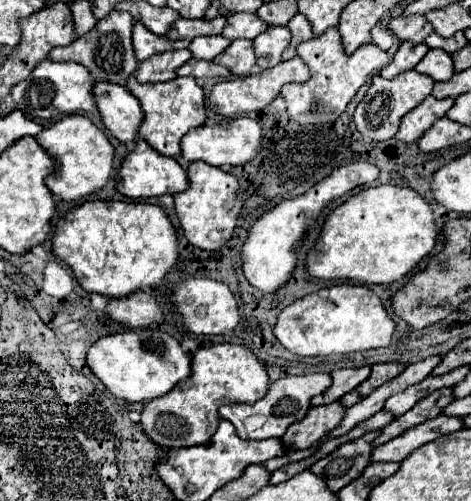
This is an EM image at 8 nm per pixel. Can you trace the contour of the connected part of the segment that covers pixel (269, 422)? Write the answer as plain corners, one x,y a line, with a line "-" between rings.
305,374
305,376
285,376
275,380
265,398
257,400
255,404
227,404
219,408
219,416
229,420
241,438
253,438
253,440
267,440
267,438
281,438
285,430
301,420
309,410
309,400
321,392
325,392
331,384
329,374

